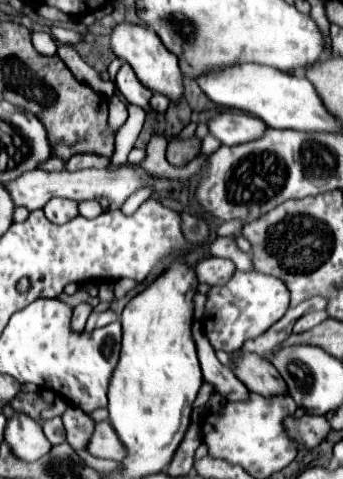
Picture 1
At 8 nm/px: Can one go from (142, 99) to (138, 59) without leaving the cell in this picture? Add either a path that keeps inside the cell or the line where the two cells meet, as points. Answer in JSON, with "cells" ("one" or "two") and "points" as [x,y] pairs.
{"cells":"two","points":[[123,63],[131,65],[135,75],[137,75],[137,79],[154,94]]}

